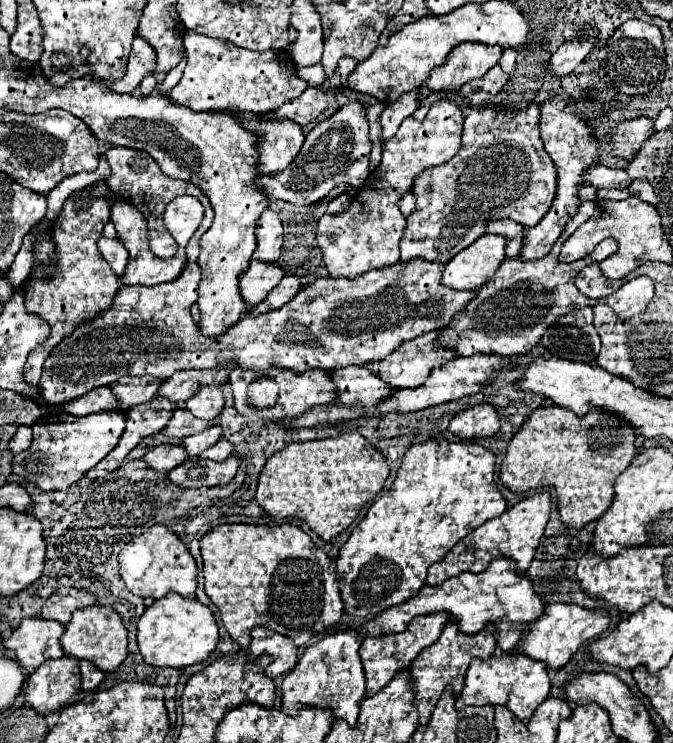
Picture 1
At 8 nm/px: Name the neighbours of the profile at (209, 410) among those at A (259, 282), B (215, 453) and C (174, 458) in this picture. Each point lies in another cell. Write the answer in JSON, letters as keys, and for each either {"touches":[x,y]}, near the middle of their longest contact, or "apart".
{"A":"apart","B":"apart","C":"apart"}

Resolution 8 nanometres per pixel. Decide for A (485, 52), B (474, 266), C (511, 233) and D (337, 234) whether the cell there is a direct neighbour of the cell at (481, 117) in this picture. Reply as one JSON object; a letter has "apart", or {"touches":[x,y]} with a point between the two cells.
{"A":{"touches":[440,92]},"B":{"touches":[465,247]},"C":{"touches":[503,218]},"D":{"touches":[460,135]}}

